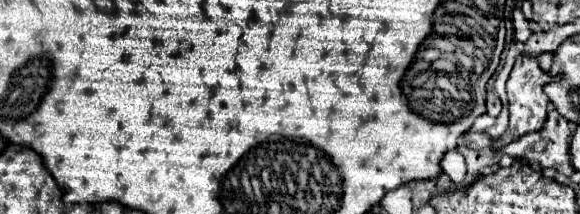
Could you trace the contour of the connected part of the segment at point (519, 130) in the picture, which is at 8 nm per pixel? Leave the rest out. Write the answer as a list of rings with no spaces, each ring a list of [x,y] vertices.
[[[519,56],[515,66],[513,66],[513,76],[509,78],[509,84],[507,84],[507,94],[509,94],[509,126],[505,130],[505,134],[497,140],[497,148],[503,148],[505,144],[525,136],[525,134],[531,134],[531,132],[539,132],[545,124],[545,118],[547,118],[547,104],[549,104],[549,98],[545,96],[543,92],[543,86],[547,82],[551,82],[553,78],[549,74],[545,74],[541,68],[537,68],[537,60],[535,58],[529,58],[529,56]]]

